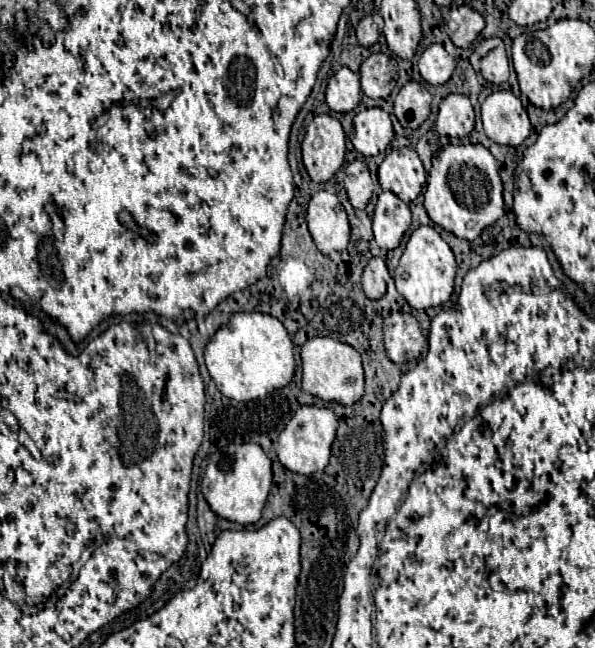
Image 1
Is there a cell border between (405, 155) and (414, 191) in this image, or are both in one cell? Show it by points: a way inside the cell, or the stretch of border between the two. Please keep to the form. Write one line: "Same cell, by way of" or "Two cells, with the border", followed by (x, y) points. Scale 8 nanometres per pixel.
Same cell, by way of (413, 181)

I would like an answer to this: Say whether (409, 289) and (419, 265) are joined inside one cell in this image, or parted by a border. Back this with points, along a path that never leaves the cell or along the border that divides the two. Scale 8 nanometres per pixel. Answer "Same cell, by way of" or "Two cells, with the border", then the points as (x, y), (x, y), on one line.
Same cell, by way of (415, 277)

